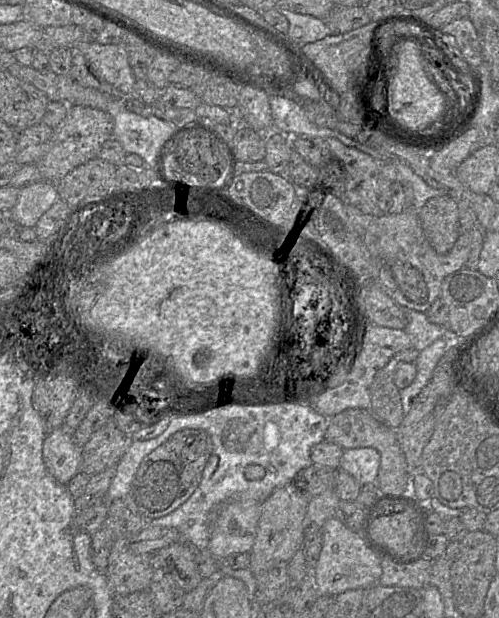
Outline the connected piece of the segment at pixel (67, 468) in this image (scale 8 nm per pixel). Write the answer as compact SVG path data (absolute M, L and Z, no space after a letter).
M59 427L52 432L48 432L43 443L42 453L48 472L61 484L67 485L81 470L81 447L74 442L72 432L65 427Z

